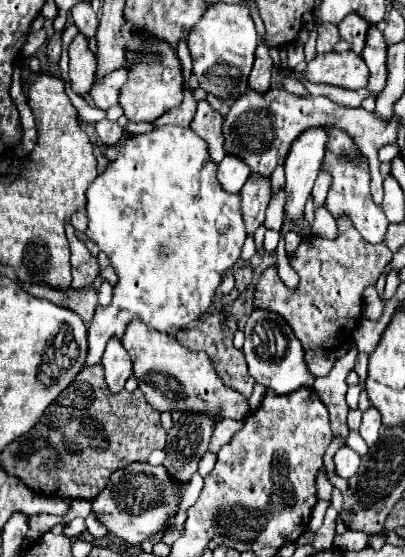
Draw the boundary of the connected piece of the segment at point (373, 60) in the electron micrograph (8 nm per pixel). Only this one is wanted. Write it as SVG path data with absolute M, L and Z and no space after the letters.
M376 26L370 28L362 58L364 58L364 62L366 62L368 70L370 70L366 90L372 96L376 96L386 86L386 42L382 38L382 32Z

